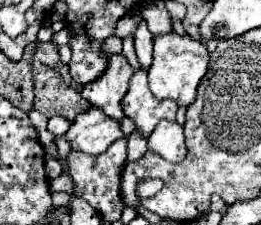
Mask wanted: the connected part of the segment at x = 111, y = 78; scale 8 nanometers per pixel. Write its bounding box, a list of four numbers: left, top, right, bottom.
[82,53,134,121]

